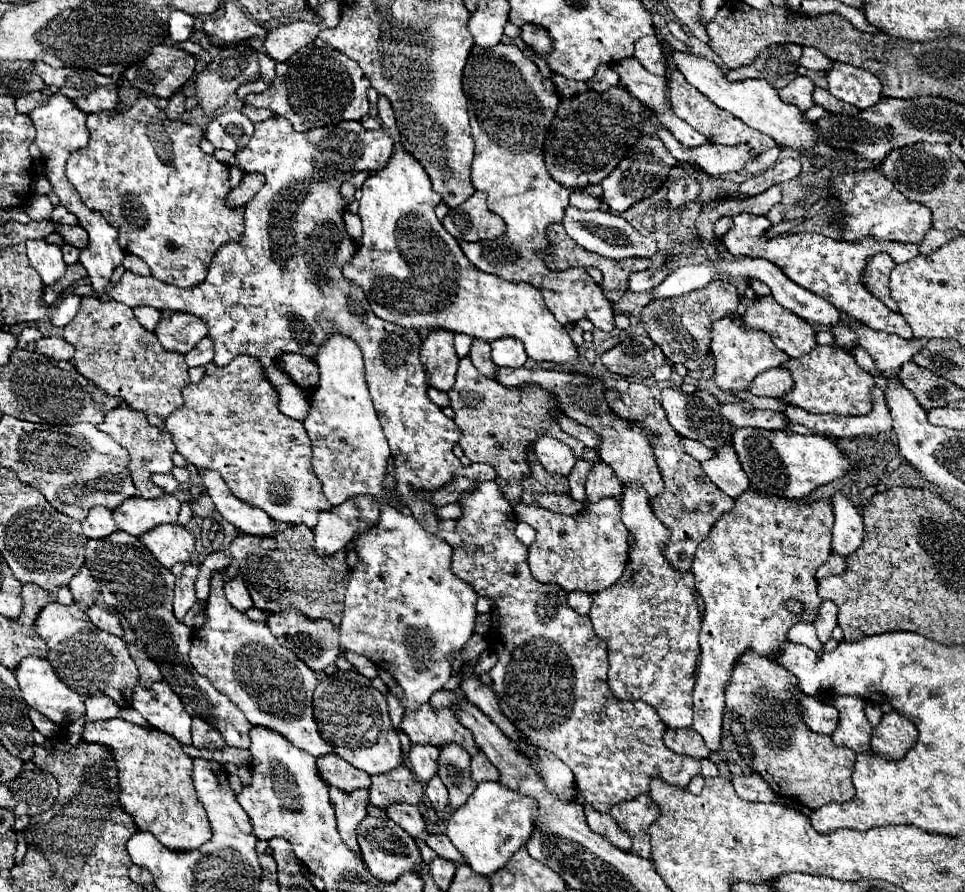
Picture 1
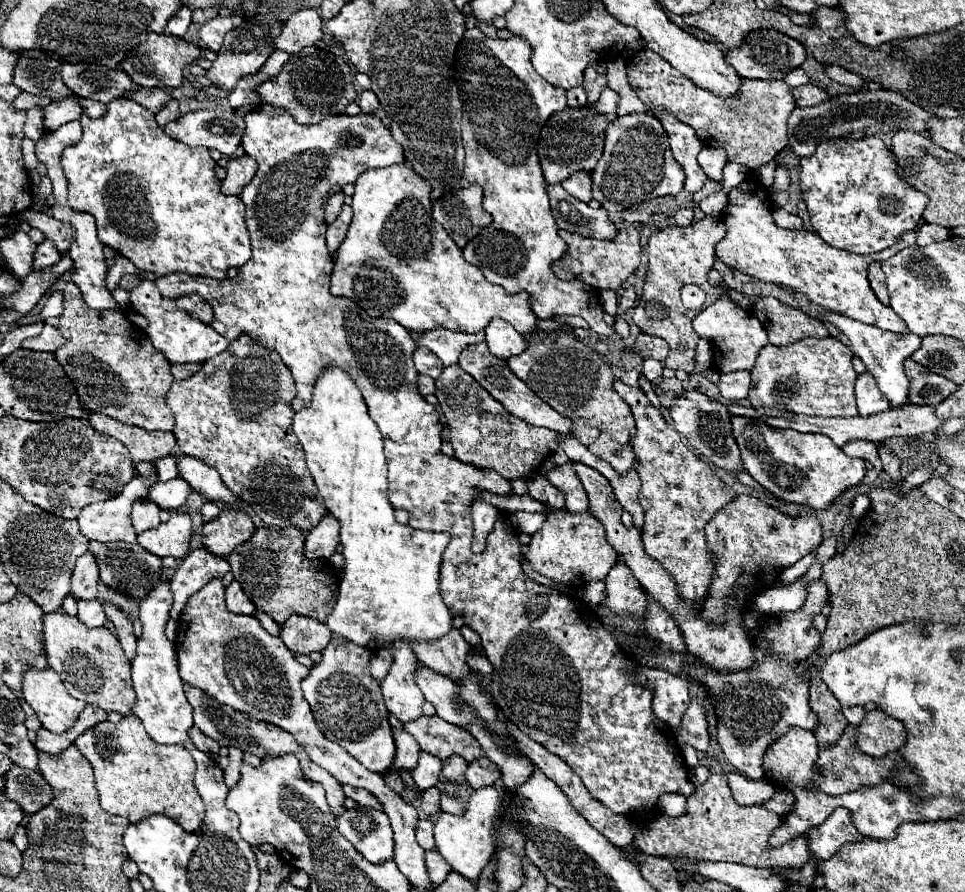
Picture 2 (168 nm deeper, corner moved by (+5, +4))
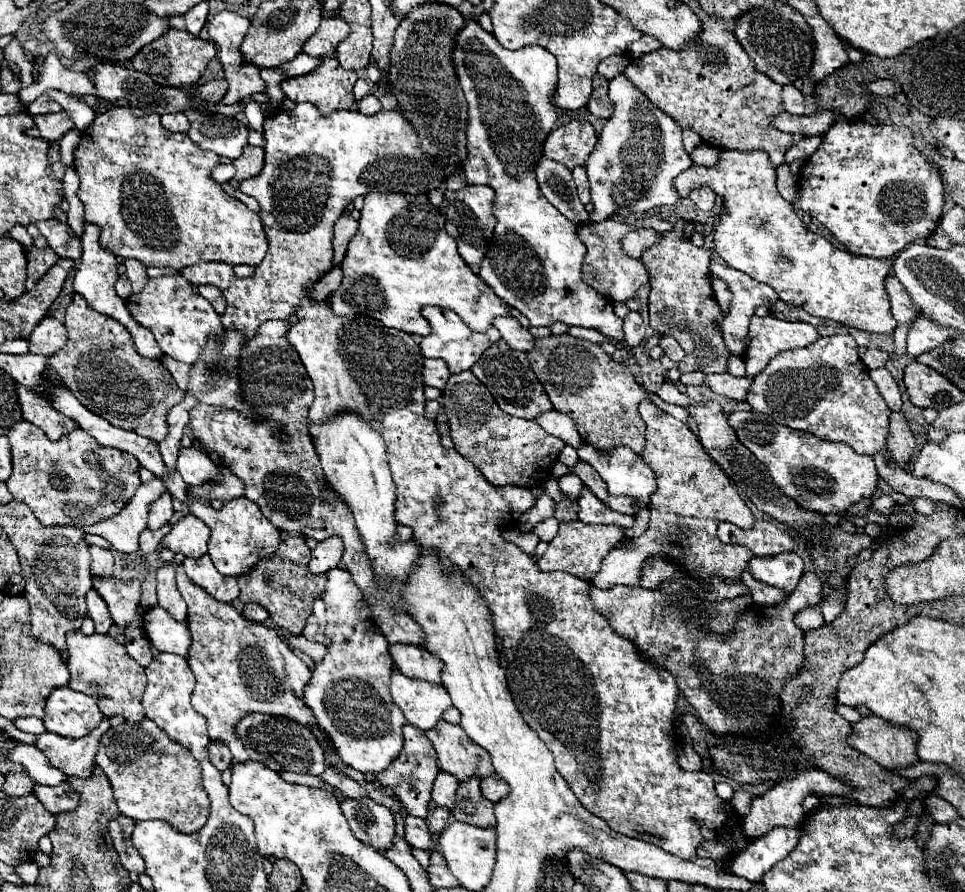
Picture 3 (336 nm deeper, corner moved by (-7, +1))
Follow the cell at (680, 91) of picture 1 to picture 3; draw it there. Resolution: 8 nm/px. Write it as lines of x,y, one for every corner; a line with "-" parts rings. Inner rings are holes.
708,19
702,25
704,31
700,33
700,37
682,51
668,51
660,47
654,53
646,53
638,59
632,59
632,63
624,69
626,79
634,87
638,87
650,99
650,103
654,103
660,111
670,115
682,129
694,129
698,135
702,135
706,145
712,145
716,149
734,149
748,153
754,149
766,151
774,167
782,165
786,149
790,149
794,143
794,137
790,133
784,133
772,125
772,119
784,111
782,85
774,83
772,79
754,69
752,59
736,43
736,37
726,23

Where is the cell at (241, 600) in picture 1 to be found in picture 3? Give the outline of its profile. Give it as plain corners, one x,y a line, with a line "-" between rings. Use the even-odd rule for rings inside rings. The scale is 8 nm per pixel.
246,603
242,615
250,621
256,621
256,623
264,623
268,619
268,611
258,603

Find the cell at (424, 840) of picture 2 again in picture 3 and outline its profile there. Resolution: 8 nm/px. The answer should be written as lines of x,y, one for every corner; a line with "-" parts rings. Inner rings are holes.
408,815
404,827
406,827
406,841
408,841
412,847
426,849
426,851
438,849
438,839
432,837
432,833
430,833
430,829
428,829
428,825
426,825
424,819

